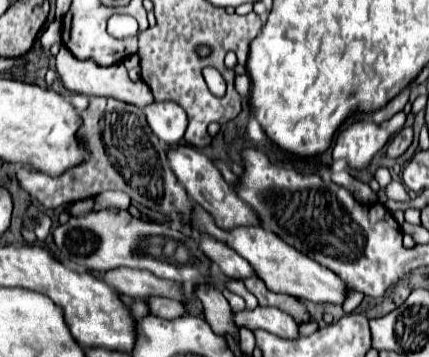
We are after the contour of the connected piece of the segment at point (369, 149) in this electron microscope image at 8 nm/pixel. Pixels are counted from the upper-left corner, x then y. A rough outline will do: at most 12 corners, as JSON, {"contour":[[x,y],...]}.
{"contour":[[401,111],[375,125],[353,121],[335,139],[333,159],[355,171],[405,125]]}

